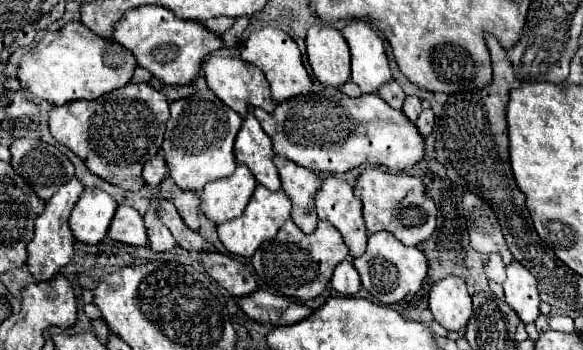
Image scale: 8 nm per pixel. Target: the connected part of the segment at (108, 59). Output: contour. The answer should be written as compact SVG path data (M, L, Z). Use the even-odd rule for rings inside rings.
M67 23L59 31L49 31L41 43L21 59L19 81L29 97L45 99L53 105L65 105L77 99L97 99L109 91L127 85L137 69L133 53L113 39L103 39L83 23Z

